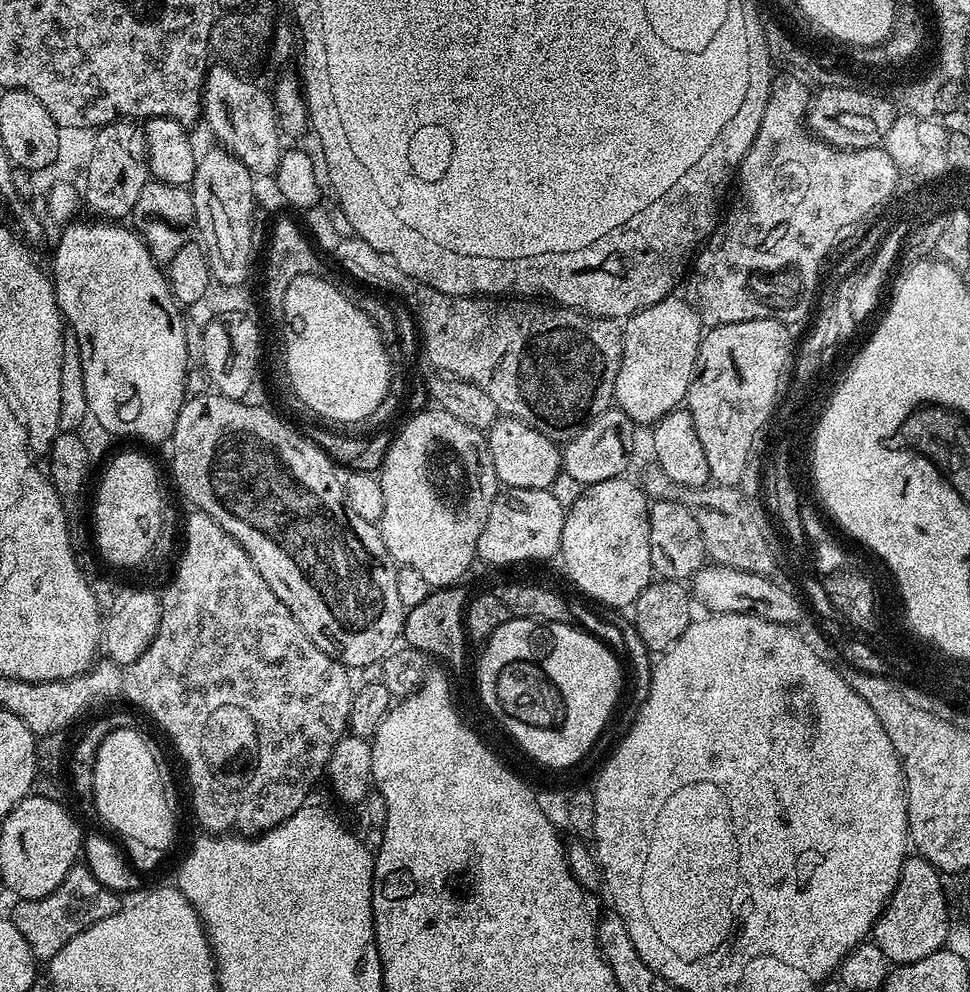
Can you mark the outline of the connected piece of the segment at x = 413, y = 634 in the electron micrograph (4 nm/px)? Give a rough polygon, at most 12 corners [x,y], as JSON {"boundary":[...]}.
{"boundary":[[464,586],[407,609],[402,640],[460,668],[470,641]]}

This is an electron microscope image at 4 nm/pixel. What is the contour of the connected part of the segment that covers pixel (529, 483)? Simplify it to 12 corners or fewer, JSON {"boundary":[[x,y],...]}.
{"boundary":[[513,416],[486,433],[505,489],[562,476],[557,441]]}

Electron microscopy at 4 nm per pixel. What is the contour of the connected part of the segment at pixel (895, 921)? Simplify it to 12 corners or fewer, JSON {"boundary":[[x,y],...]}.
{"boundary":[[905,857],[872,928],[889,963],[947,945],[941,873]]}

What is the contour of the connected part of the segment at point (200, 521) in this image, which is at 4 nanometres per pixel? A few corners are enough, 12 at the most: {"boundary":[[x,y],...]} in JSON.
{"boundary":[[193,511],[131,665],[208,834],[309,803],[349,669]]}

